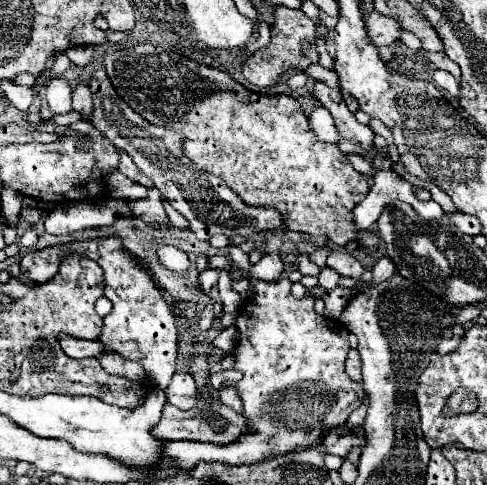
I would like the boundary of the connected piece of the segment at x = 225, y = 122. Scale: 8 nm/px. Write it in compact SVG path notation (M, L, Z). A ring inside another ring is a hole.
M138 44L108 52L104 56L104 68L120 98L134 112L150 124L182 134L184 156L200 170L220 176L244 200L244 204L278 210L290 230L300 230L310 236L326 236L336 246L354 240L368 252L376 250L378 236L368 230L356 230L352 222L352 208L370 190L368 178L346 162L336 144L326 144L312 134L308 118L294 96L250 92L228 72L198 64L182 56L176 48L162 48L158 44Z

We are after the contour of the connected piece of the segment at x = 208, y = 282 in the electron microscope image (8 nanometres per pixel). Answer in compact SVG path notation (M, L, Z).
M207 269L198 275L198 282L204 293L209 296L212 287L218 282L219 274L215 269Z

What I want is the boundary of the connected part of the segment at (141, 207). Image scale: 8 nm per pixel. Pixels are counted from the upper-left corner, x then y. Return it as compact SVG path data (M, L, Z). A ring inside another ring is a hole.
M148 188L148 196L146 198L138 198L138 200L126 200L128 208L132 210L132 214L140 220L144 220L146 224L158 222L158 224L170 224L168 216L164 212L162 206L162 194L156 188Z

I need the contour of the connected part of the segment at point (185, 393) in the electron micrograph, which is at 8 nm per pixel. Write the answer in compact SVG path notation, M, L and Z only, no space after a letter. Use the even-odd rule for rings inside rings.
M174 374L170 386L166 388L166 398L180 410L190 410L198 404L198 388L192 374Z

